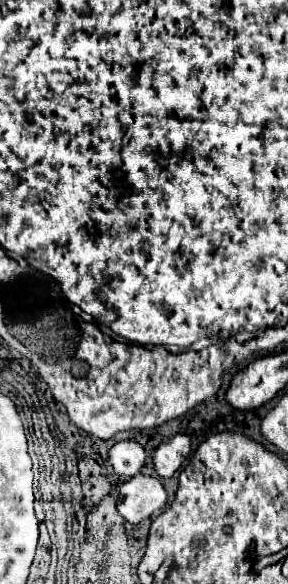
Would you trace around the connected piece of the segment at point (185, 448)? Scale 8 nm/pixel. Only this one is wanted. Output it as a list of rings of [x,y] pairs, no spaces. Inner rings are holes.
[[[179,434],[169,438],[169,442],[161,444],[153,454],[155,472],[161,478],[171,478],[183,464],[183,460],[191,452],[191,438],[187,434]]]

